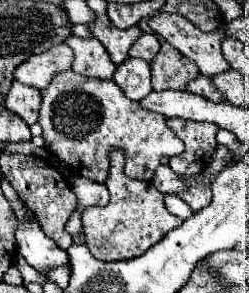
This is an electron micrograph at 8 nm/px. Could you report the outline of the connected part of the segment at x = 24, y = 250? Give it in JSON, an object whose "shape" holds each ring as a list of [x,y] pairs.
{"shape":[[[30,212],[26,220],[18,220],[16,226],[16,250],[34,268],[56,268],[68,264],[68,254],[60,250],[40,228],[34,214]]]}

